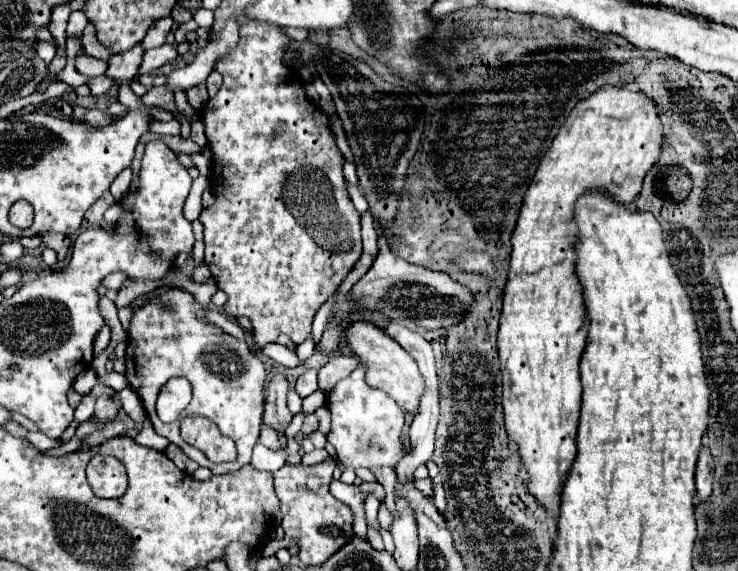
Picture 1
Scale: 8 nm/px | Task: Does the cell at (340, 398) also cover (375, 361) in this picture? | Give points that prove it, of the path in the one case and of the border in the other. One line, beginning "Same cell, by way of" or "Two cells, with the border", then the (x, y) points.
Two cells, with the border (360, 364), (365, 366), (365, 381), (367, 385), (387, 393), (405, 412)

